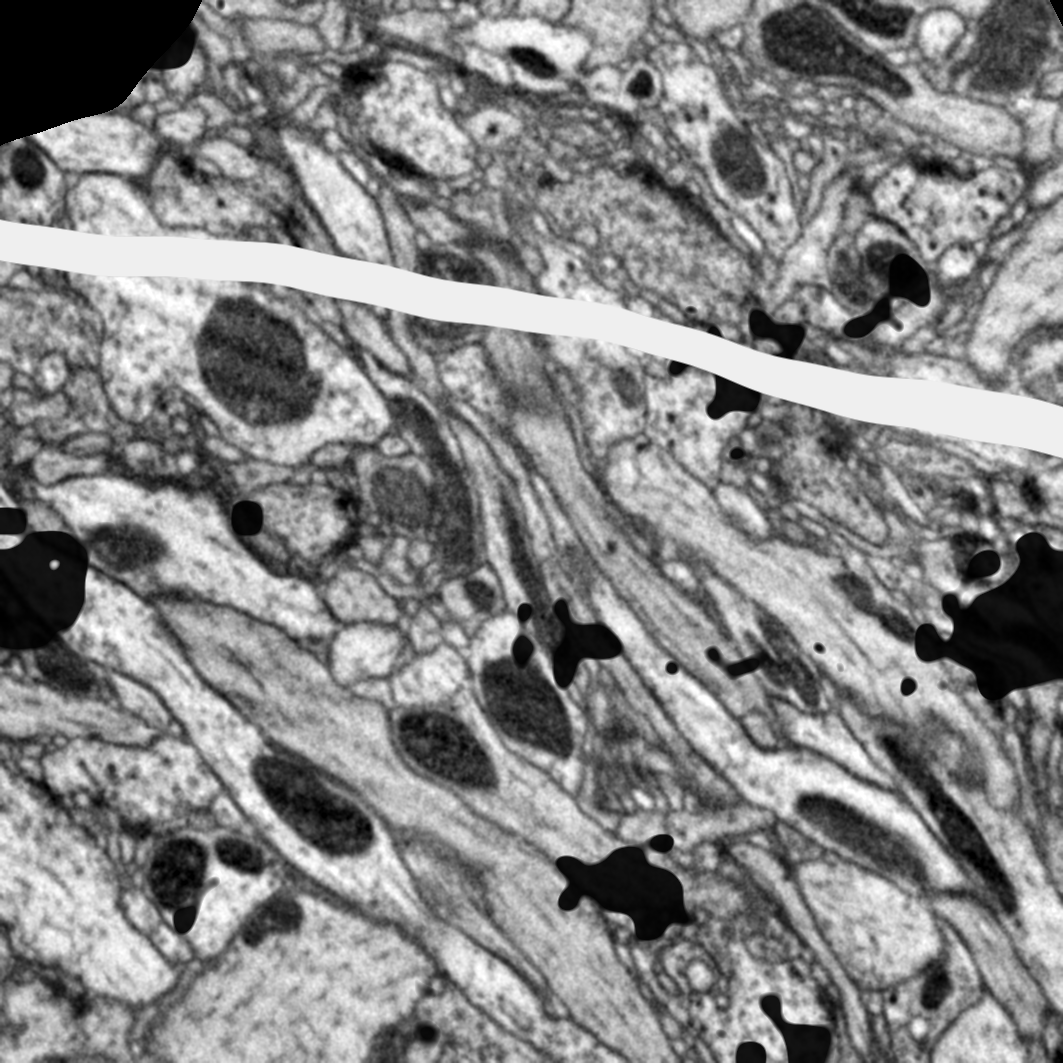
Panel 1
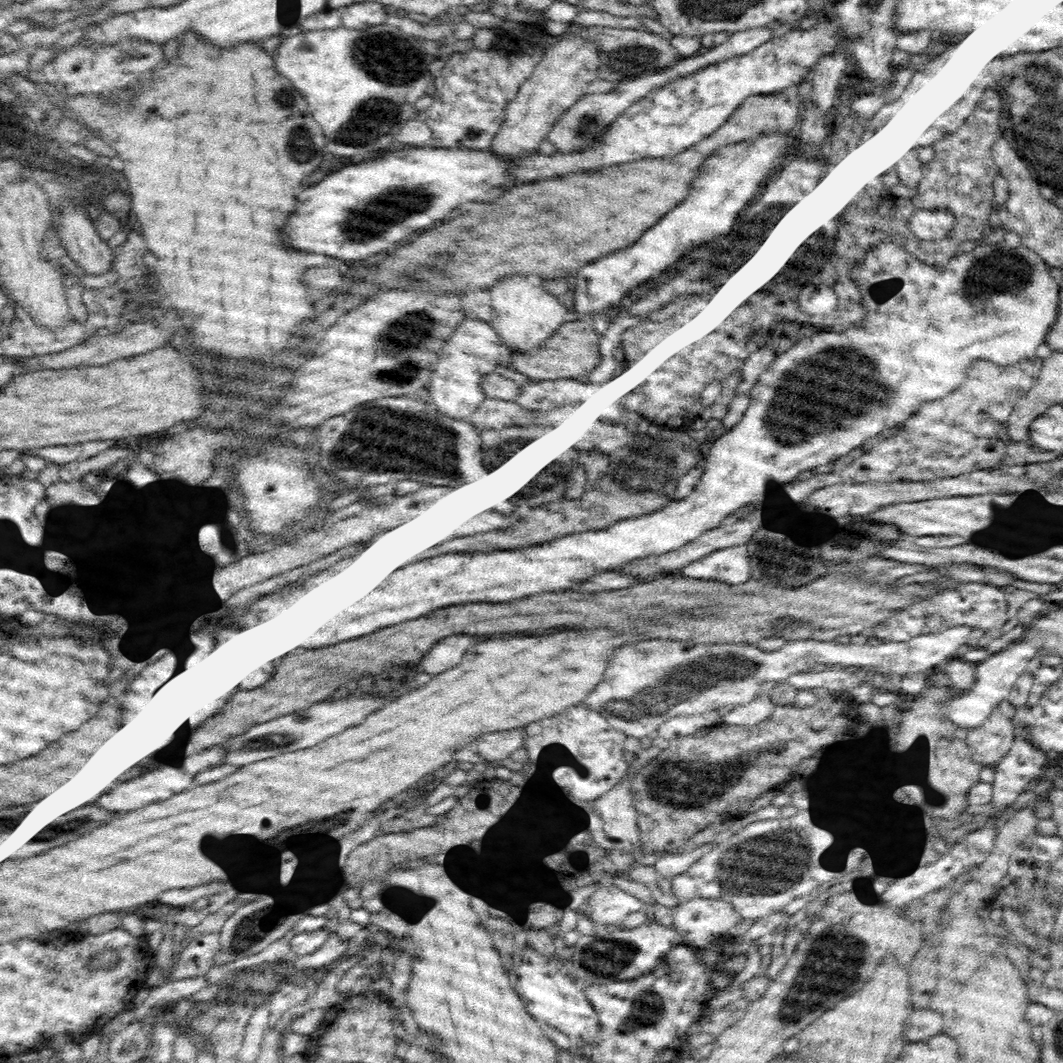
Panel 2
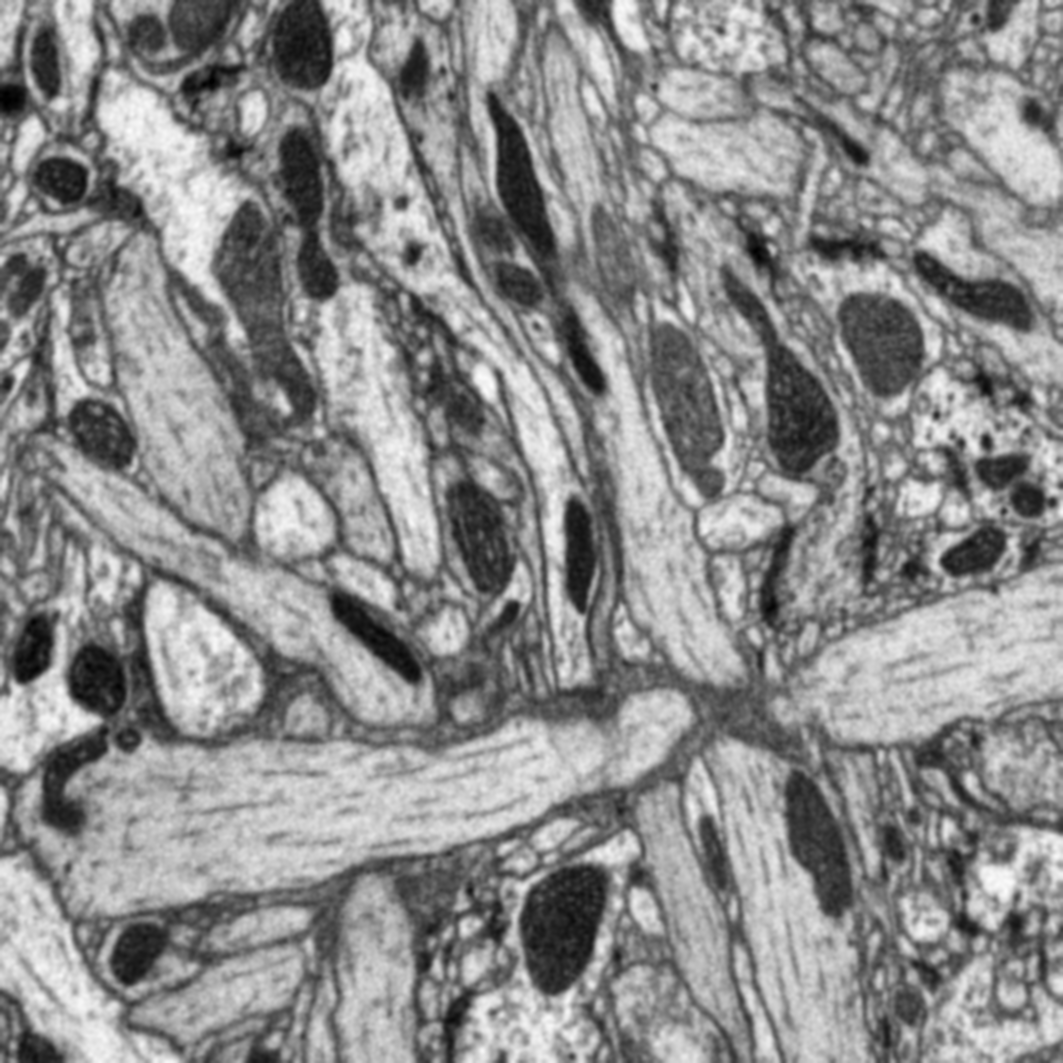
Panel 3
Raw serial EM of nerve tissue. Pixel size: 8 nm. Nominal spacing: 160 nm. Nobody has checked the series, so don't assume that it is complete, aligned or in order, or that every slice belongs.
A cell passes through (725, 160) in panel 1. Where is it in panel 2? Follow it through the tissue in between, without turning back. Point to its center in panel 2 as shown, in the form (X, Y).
(767, 865)

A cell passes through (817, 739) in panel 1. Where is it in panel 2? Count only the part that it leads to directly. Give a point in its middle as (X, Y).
(173, 778)

